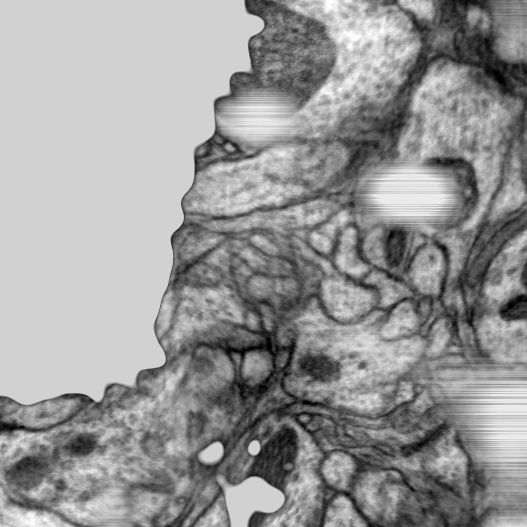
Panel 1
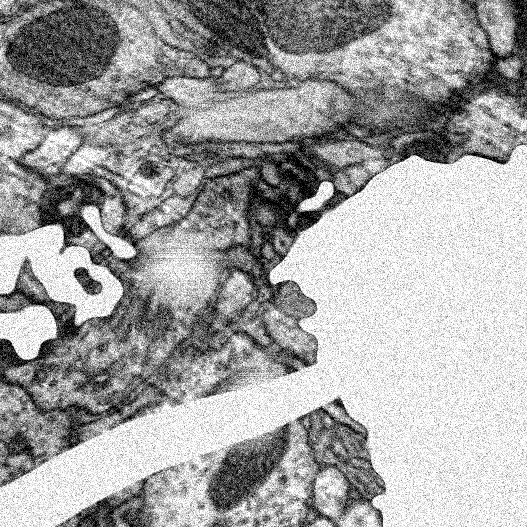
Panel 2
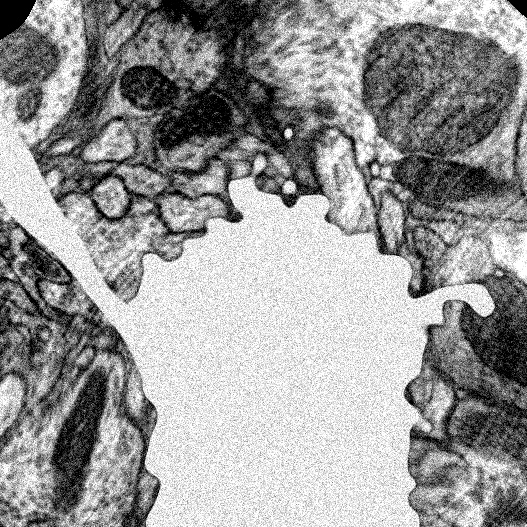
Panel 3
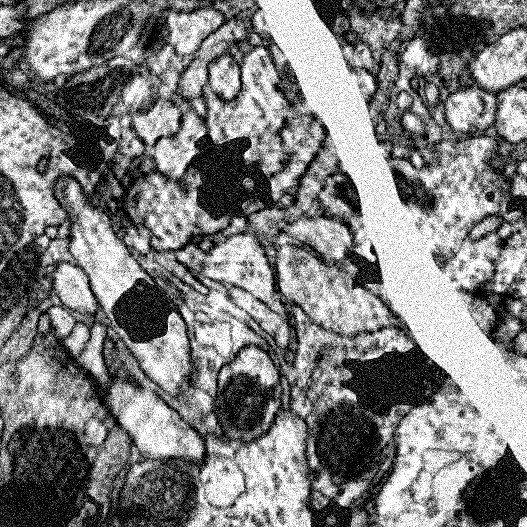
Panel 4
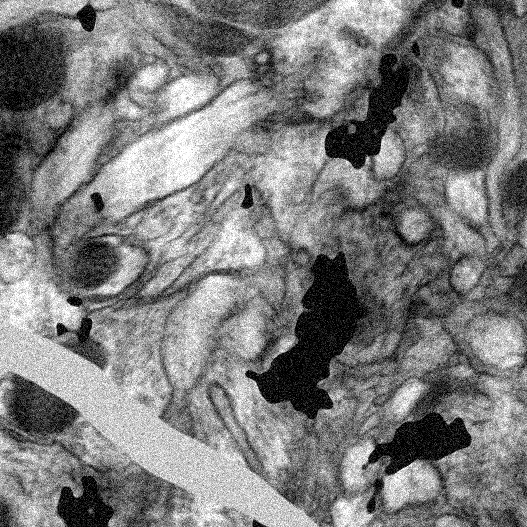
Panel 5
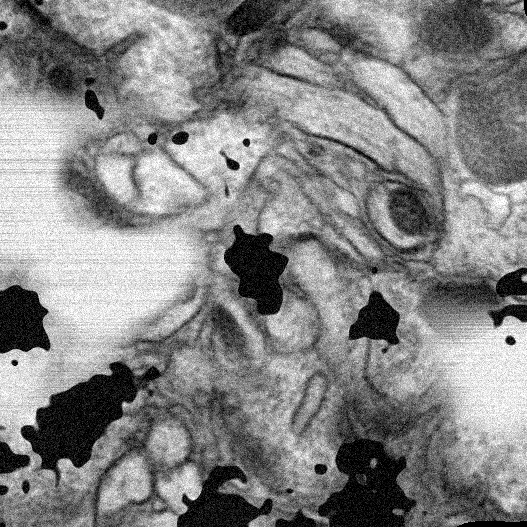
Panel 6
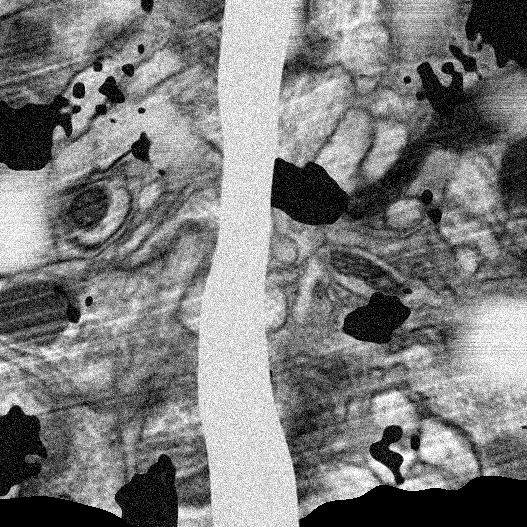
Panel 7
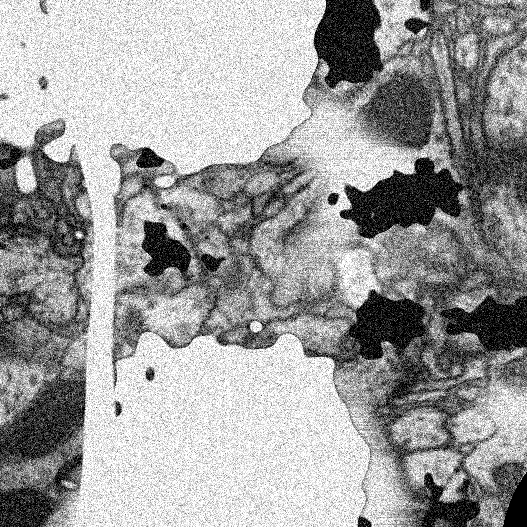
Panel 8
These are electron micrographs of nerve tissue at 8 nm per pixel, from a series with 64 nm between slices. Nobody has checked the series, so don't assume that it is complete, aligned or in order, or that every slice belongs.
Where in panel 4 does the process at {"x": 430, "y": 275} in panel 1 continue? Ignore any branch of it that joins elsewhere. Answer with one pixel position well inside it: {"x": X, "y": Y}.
{"x": 187, "y": 30}

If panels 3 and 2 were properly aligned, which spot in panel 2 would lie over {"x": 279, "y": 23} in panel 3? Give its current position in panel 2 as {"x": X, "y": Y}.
{"x": 464, "y": 69}

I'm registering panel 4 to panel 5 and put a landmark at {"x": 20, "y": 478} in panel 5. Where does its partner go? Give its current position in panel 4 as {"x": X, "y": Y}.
{"x": 445, "y": 465}

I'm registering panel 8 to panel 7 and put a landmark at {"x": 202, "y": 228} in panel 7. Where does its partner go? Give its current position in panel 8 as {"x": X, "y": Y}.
{"x": 279, "y": 246}

